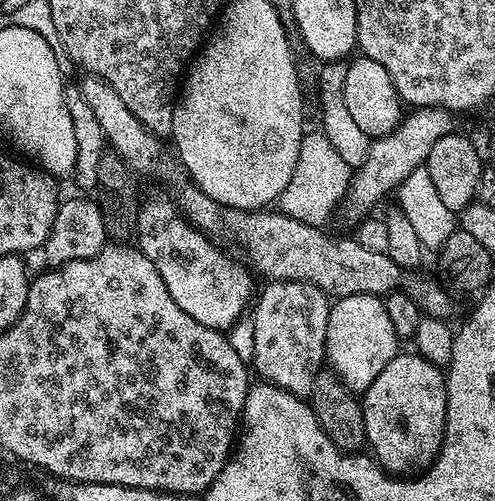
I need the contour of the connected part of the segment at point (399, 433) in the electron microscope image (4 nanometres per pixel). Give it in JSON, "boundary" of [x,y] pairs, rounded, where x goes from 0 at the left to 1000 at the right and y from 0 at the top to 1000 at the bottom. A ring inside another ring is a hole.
{"boundary":[[[838,703],[802,705],[756,766],[733,780],[727,812],[735,840],[739,890],[782,944],[816,950],[838,930],[863,934],[889,902],[901,854],[901,760],[891,733]]]}

